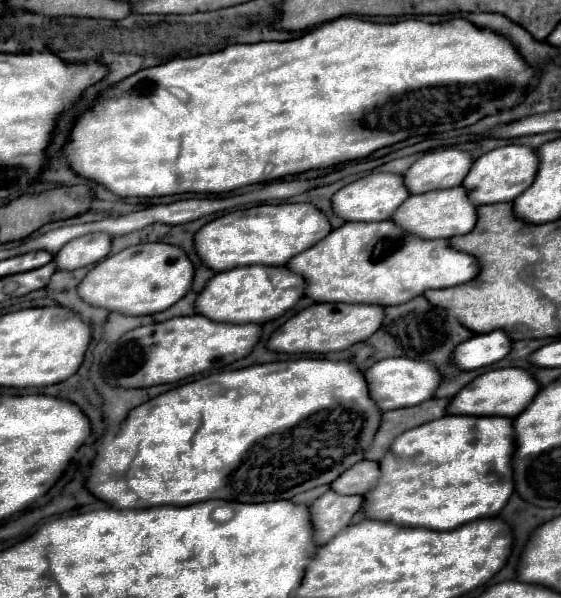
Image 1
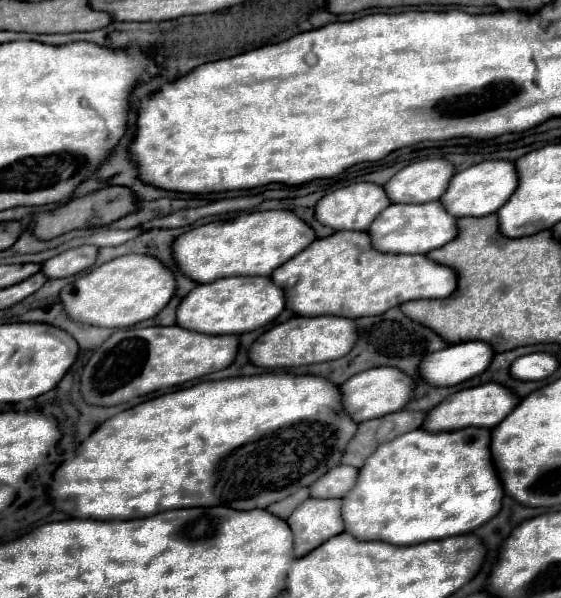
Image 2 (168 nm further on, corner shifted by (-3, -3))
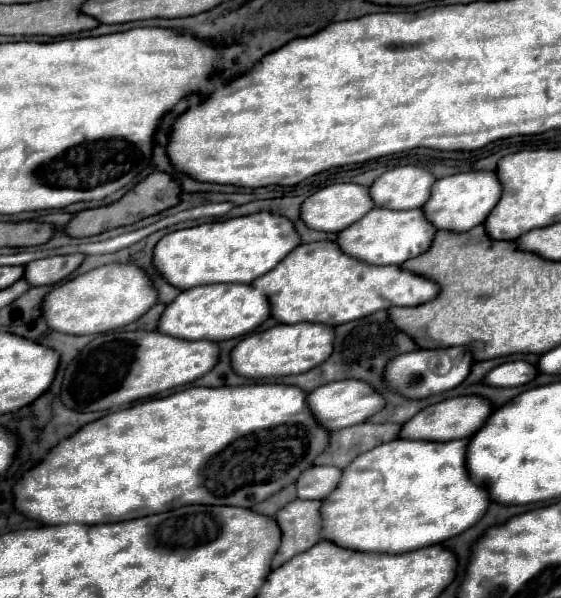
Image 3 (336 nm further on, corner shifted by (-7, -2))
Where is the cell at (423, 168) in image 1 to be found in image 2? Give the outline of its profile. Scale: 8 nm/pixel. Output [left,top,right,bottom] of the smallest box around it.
[385,159,455,203]

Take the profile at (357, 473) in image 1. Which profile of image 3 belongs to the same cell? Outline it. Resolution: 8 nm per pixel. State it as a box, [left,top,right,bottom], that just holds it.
[297,466,341,498]

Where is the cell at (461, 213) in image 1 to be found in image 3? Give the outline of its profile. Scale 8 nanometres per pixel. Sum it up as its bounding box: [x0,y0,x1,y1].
[335,208,435,266]

